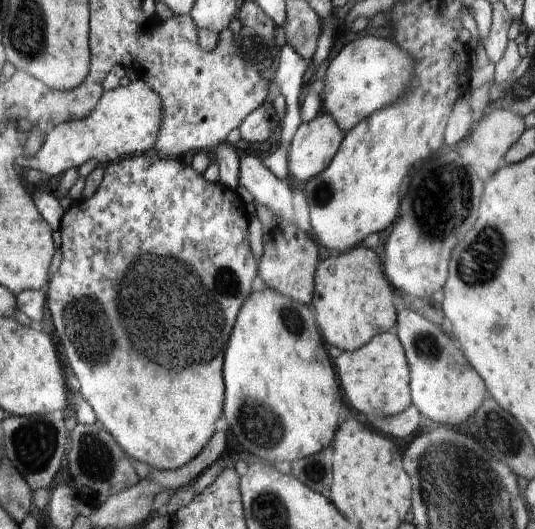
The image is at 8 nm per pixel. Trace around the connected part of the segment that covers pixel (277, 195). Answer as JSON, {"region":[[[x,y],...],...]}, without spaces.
{"region":[[[245,155],[239,159],[239,186],[244,186],[252,196],[254,204],[263,204],[280,217],[280,222],[297,224],[292,207],[292,191],[288,185],[276,178],[260,157]]]}

